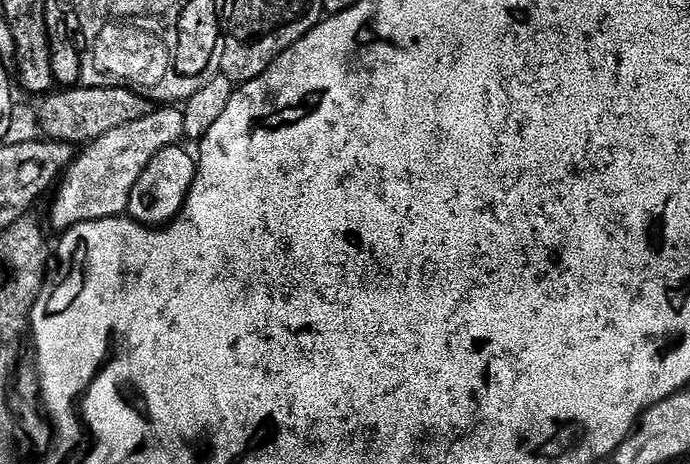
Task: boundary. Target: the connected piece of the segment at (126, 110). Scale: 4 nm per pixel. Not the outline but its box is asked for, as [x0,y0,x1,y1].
[36,86,150,146]

